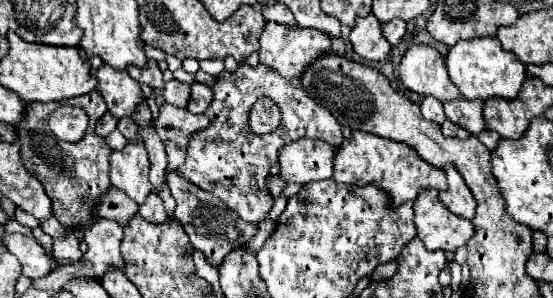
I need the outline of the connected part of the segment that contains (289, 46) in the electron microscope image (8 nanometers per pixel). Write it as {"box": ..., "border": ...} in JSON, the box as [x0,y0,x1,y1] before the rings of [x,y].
{"box":[260,22,330,80],"border":[[[266,22],[264,32],[260,36],[260,62],[266,66],[272,66],[278,70],[278,74],[286,80],[300,76],[304,68],[308,68],[308,62],[312,62],[320,52],[328,52],[330,48],[330,36],[320,30],[312,28],[298,28],[298,26],[284,26],[278,22]]]}

